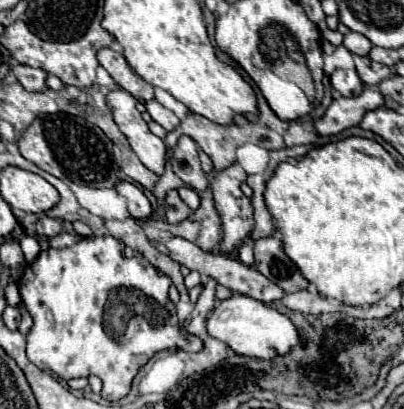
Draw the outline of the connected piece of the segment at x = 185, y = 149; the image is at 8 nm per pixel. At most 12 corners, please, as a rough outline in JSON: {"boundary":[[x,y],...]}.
{"boundary":[[181,137],[171,153],[175,175],[195,191],[207,191],[195,141]]}

